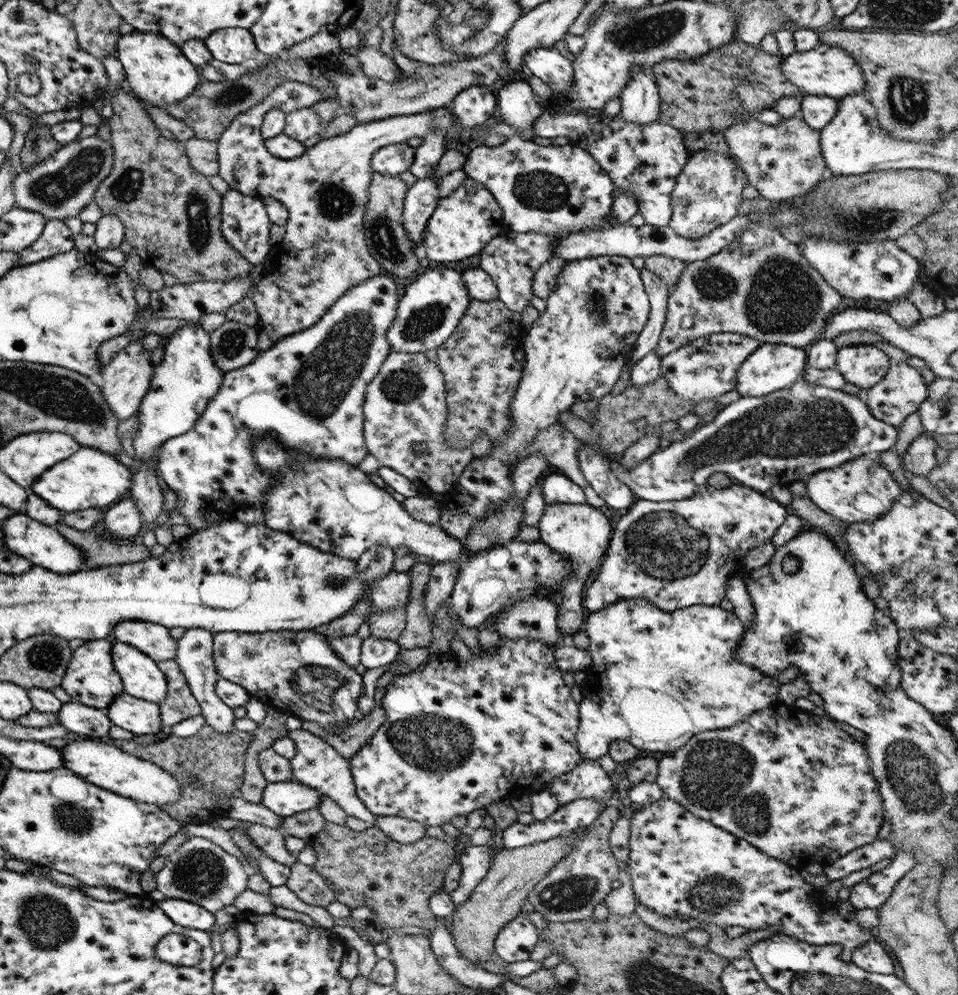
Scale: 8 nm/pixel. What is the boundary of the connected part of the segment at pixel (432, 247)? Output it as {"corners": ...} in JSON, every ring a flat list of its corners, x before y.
{"corners":[[467,177,461,186,457,186,455,190,451,191,451,194,448,194,444,199,438,199,434,211,427,219,424,226,426,233,423,234,425,256,433,262,457,262,457,260,473,256,483,249,483,246,490,242,491,238,495,238,499,234,504,226,503,219,503,213,491,193]]}

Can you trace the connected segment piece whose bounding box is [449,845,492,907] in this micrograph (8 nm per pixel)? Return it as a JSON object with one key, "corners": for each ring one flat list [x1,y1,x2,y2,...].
{"corners":[[488,845,465,848,459,858,460,876,457,888,449,893,453,904,459,905,472,893,472,890,486,875,487,866,491,863,492,852]]}

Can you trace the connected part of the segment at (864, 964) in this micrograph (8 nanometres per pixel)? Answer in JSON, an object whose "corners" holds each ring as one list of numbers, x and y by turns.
{"corners":[[872,939,859,946,856,946,851,953,851,963,875,974,892,974,893,960,889,957,886,950,879,940]]}

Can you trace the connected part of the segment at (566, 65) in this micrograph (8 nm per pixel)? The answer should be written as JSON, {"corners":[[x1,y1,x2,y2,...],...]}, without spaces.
{"corners":[[553,47,529,49,522,63,557,95,565,96,572,87,572,65]]}

